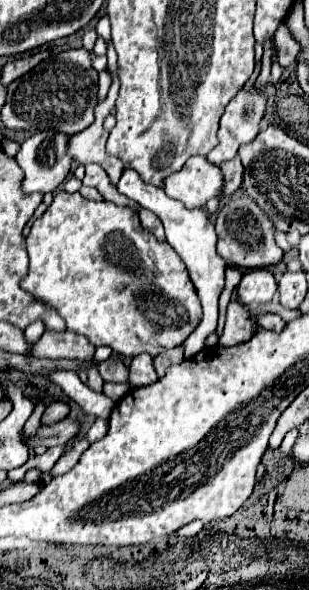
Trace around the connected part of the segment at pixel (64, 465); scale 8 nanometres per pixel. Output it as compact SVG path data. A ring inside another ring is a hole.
M80 439L80 441L78 441L70 451L66 451L66 453L56 461L56 465L52 467L50 475L52 475L52 477L58 477L58 475L68 473L68 471L78 463L78 459L82 457L82 453L84 453L88 447L90 447L88 439Z

